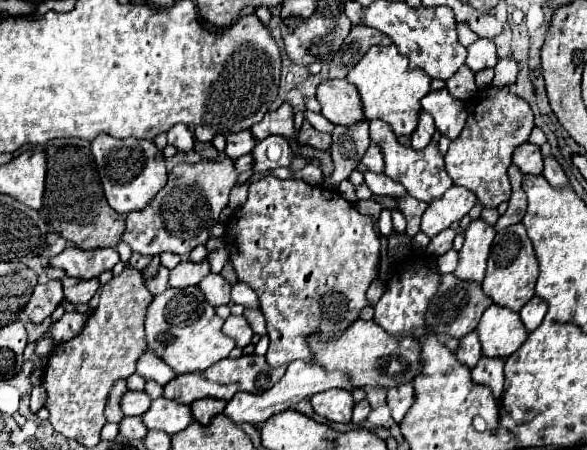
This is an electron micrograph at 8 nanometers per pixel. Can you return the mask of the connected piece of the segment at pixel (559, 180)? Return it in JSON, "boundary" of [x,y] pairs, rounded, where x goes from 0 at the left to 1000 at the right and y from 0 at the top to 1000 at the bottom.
{"boundary":[[[932,344],[932,349],[925,353],[925,362],[928,362],[925,393],[928,393],[942,416],[969,416],[966,389],[963,389],[963,380],[956,376],[956,367],[942,353],[942,344]]]}

